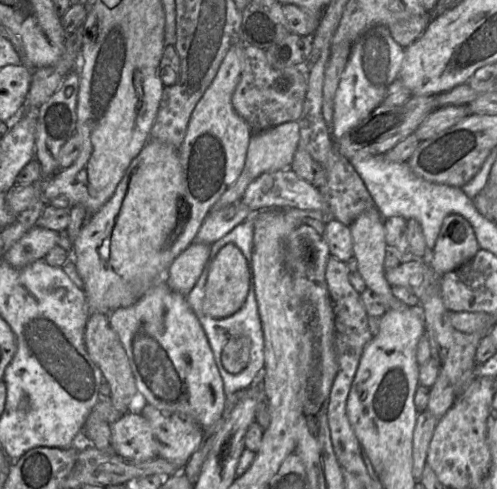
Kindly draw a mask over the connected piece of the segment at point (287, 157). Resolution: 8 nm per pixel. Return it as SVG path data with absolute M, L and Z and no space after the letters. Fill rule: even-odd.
M288 121L262 131L253 131L244 168L236 182L229 187L219 198L214 208L225 208L240 201L248 185L261 174L288 168L300 141L297 121Z

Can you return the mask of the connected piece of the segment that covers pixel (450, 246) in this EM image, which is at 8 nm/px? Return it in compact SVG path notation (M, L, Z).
M449 214L440 228L428 263L438 274L451 272L469 260L480 250L471 223L460 214Z

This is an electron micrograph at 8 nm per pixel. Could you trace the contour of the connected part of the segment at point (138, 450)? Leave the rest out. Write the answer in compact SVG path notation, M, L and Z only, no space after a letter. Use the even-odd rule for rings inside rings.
M141 412L123 414L111 428L113 448L118 456L130 461L146 461L158 456L153 431Z

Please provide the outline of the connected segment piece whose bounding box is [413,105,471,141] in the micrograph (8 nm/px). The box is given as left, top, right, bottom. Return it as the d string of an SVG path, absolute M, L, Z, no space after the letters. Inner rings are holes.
M447 105L437 107L422 121L413 132L419 141L423 141L436 133L447 129L469 116L468 105Z

